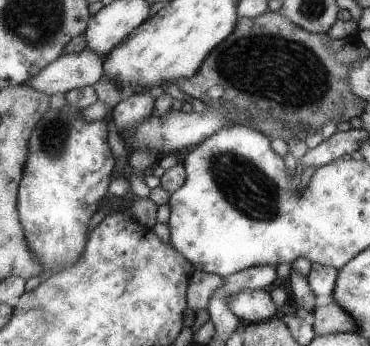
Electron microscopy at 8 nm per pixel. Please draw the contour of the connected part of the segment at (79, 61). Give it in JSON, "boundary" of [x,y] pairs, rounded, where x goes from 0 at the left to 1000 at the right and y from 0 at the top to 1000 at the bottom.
{"boundary":[[[249,142],[173,153],[54,246],[114,263],[130,280],[151,266],[195,269],[208,254],[251,246],[278,217],[276,176]]]}

